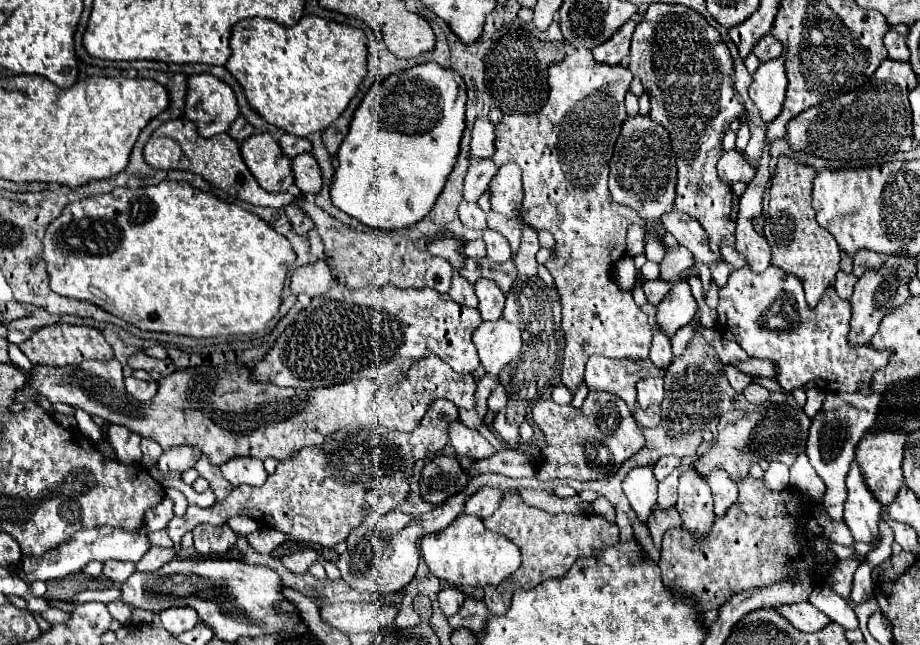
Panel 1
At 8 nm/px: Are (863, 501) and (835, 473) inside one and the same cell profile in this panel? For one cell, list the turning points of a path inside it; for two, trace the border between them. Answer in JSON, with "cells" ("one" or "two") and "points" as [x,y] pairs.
{"cells":"two","points":[[845,523],[844,505],[848,494],[845,480],[847,474],[849,473],[850,465],[852,465],[852,463],[855,461]]}

